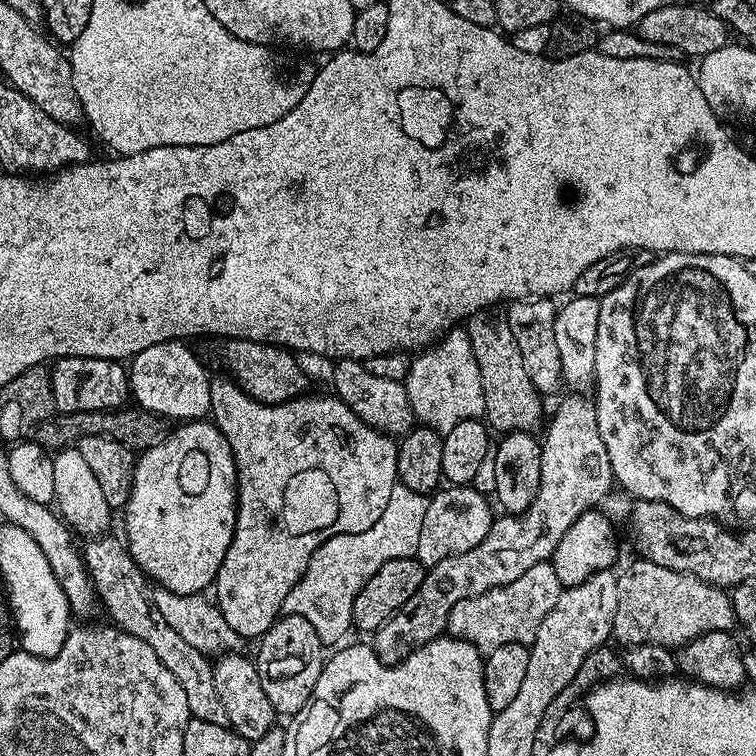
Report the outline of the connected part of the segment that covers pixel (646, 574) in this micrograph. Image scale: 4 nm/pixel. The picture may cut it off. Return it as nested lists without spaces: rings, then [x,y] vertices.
[[[637,558],[633,564],[619,569],[618,610],[614,610],[612,636],[621,640],[621,645],[660,644],[664,648],[677,649],[680,645],[690,642],[707,632],[726,632],[737,623],[737,609],[732,609],[732,600],[725,589],[698,578],[694,574],[686,574],[678,570],[670,570],[666,566],[658,566],[654,562]]]

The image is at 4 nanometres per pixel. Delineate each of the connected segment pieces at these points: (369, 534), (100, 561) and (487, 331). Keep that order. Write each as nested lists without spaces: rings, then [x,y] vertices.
[[[396,483],[394,490],[390,490],[390,502],[386,502],[386,510],[382,510],[374,526],[365,532],[338,534],[314,550],[302,578],[292,587],[290,594],[286,594],[283,611],[289,616],[306,618],[306,622],[314,626],[320,639],[328,646],[342,639],[348,631],[351,633],[354,628],[354,598],[358,598],[358,590],[366,586],[370,574],[374,574],[378,566],[415,553],[427,505],[425,493],[415,492],[404,484]]]
[[[105,534],[87,541],[83,545],[82,555],[88,576],[95,589],[99,603],[104,603],[106,611],[112,615],[111,623],[124,632],[134,634],[134,638],[142,638],[146,646],[158,654],[162,666],[178,678],[182,690],[186,690],[186,706],[191,719],[202,722],[214,722],[218,726],[228,726],[226,710],[222,710],[222,702],[218,698],[218,690],[212,673],[214,664],[194,646],[190,646],[162,619],[162,614],[152,604],[149,585],[134,558],[128,553],[127,543],[123,539],[115,540],[112,534]]]
[[[485,310],[475,312],[469,316],[466,321],[466,331],[470,338],[470,346],[474,346],[474,358],[480,367],[482,374],[482,394],[485,398],[485,408],[483,419],[486,421],[489,429],[497,433],[507,434],[510,432],[530,432],[535,433],[536,427],[540,424],[540,415],[544,408],[540,405],[542,394],[530,382],[526,374],[526,366],[522,366],[522,353],[518,351],[518,342],[514,342],[514,333],[510,331],[507,315],[496,313],[496,310]]]

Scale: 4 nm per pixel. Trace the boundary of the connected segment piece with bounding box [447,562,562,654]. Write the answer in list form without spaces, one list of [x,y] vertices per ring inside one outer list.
[[[551,562],[533,566],[505,588],[486,590],[486,594],[459,600],[454,610],[450,610],[447,631],[459,640],[470,642],[481,654],[507,644],[531,645],[538,634],[538,626],[542,626],[542,618],[554,610],[554,602],[558,602],[561,591],[560,579]]]

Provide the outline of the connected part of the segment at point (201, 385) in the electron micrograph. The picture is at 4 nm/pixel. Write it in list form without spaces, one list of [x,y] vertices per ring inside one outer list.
[[[167,340],[158,342],[158,346],[146,346],[146,350],[132,357],[126,368],[131,399],[139,407],[163,417],[168,422],[203,420],[212,410],[212,380],[188,346],[182,340]]]

